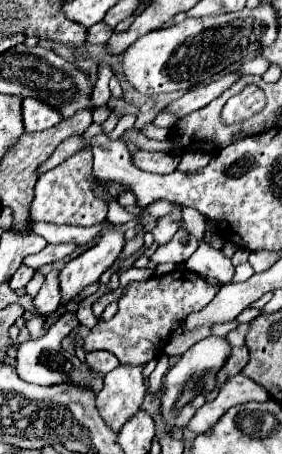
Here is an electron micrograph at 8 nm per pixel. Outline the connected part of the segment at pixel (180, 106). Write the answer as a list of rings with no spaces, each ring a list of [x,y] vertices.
[[[229,73],[217,81],[211,81],[207,85],[201,85],[201,87],[195,87],[195,89],[189,89],[183,97],[175,99],[169,103],[169,111],[173,111],[177,117],[183,117],[195,109],[201,109],[205,105],[209,105],[213,99],[217,99],[223,91],[227,91],[241,75],[239,73]]]

